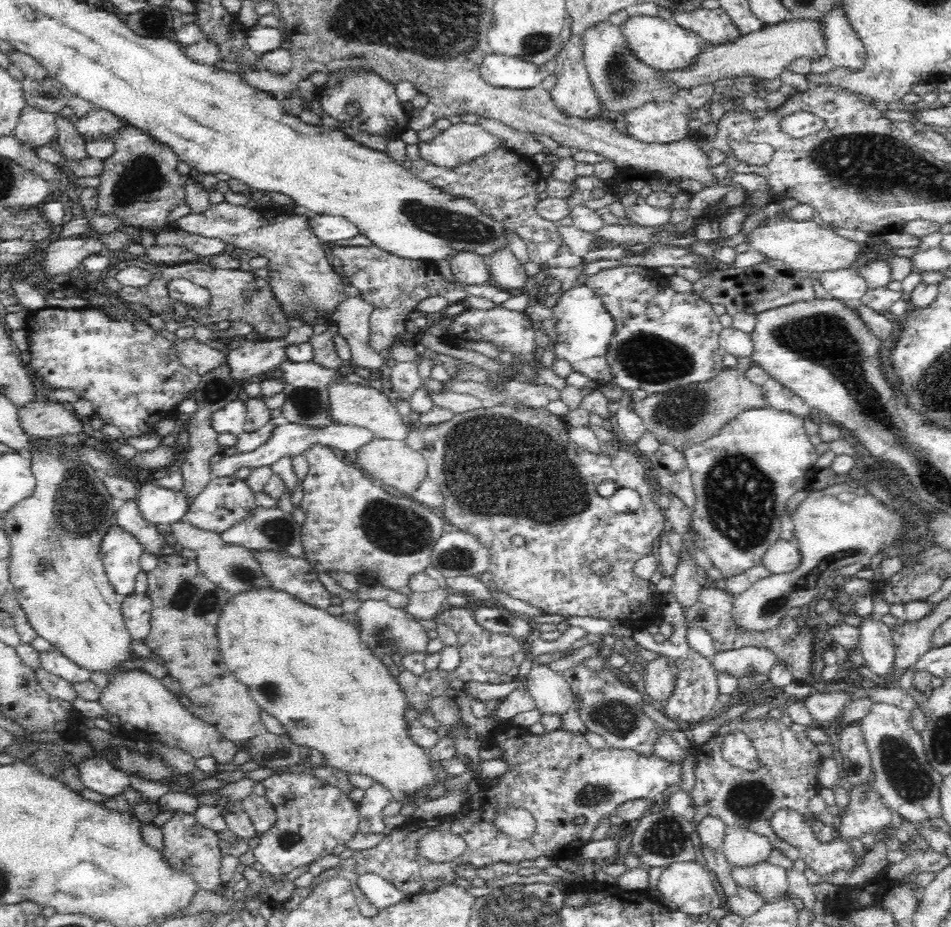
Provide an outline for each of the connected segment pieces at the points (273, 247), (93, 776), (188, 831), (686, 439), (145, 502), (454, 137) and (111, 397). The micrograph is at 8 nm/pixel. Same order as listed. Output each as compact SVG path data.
M223 201L210 204L201 213L190 212L175 223L184 232L218 238L236 248L256 251L258 257L266 258L273 298L292 329L302 325L313 327L319 323L332 323L334 314L350 299L342 290L347 284L346 279L339 269L328 262L324 243L316 236L309 213L299 215L285 211L282 215L265 220L245 205Z
M90 758L80 765L80 778L84 787L107 798L124 795L131 790L130 776L113 769L100 759Z
M182 810L172 812L172 816L161 826L161 832L164 842L164 849L160 850L161 854L174 867L192 873L202 890L208 890L208 892L218 895L218 890L223 884L222 878L220 878L223 853L218 833L203 827L196 820L194 814L188 814L188 812Z
M723 368L720 374L704 382L692 382L664 392L647 393L643 400L633 402L631 409L642 420L648 434L652 434L661 444L683 452L689 446L717 435L737 414L764 406L760 387L750 382L737 368Z
M156 483L141 484L136 499L143 518L161 528L185 520L189 509L188 493L184 491L184 486L170 489Z
M463 121L440 131L432 142L417 144L419 158L450 169L472 162L496 148L508 148L502 137L488 133L479 123Z
M93 306L73 310L49 307L30 312L25 329L30 341L29 364L34 371L42 376L51 389L72 390L76 396L86 398L104 424L119 428L125 439L155 432L160 421L173 416L182 400L194 396L201 381L200 375L177 361L171 339L152 329L144 318L112 320L105 310Z

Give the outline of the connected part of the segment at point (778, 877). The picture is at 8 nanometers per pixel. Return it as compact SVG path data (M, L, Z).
M768 860L748 866L730 864L730 873L738 885L756 889L768 903L788 898L784 895L789 888L786 870L770 864Z

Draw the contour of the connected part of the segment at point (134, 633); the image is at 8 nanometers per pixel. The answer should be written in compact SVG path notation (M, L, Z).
M130 593L121 602L121 611L132 640L143 640L150 630L152 603L147 593Z

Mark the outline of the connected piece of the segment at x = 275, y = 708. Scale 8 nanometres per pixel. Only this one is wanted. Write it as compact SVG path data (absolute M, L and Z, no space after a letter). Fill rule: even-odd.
M248 587L248 590L234 593L224 605L218 615L215 626L217 647L220 648L220 656L224 658L228 670L236 677L236 680L249 688L252 700L256 701L261 710L275 717L285 728L285 734L292 742L305 748L306 751L317 751L326 758L326 766L338 768L346 774L360 774L371 777L375 782L384 784L393 793L403 793L408 796L414 795L418 790L425 787L433 787L438 782L437 772L433 770L428 750L416 746L408 735L408 722L404 714L407 704L404 695L400 692L397 679L390 675L380 658L372 656L371 650L358 636L354 621L346 621L340 616L329 614L326 609L319 609L302 602L300 599L287 592L273 589L272 587Z

